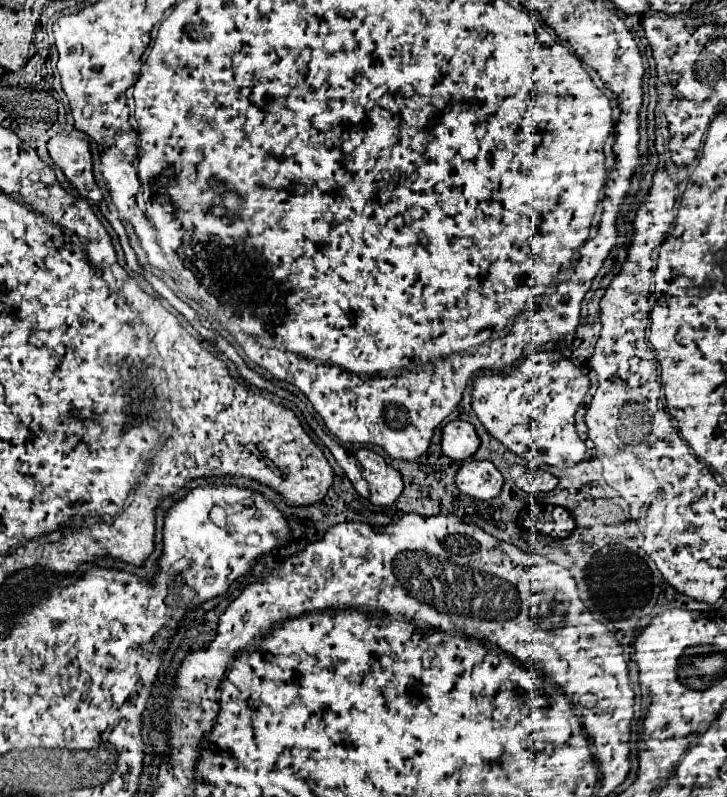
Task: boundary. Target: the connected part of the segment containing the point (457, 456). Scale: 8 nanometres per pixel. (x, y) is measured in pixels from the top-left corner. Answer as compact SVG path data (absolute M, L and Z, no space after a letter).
M451 421L443 427L441 451L453 461L463 461L479 449L479 437L471 423Z

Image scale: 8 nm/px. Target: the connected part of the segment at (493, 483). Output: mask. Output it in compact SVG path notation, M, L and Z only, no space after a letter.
M469 461L457 471L455 485L469 497L493 499L503 487L503 475L491 461Z

